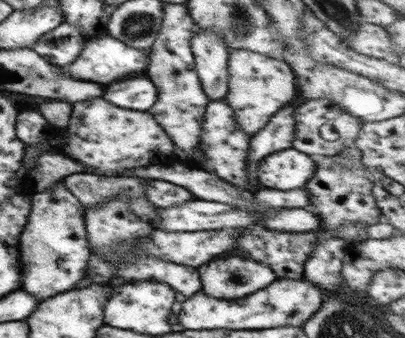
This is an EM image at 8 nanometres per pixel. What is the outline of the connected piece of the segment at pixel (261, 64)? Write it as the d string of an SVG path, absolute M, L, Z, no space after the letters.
M230 49L228 58L229 90L226 103L233 109L236 126L254 136L261 131L279 109L288 105L298 93L297 79L293 69L278 59L272 59L254 51Z

